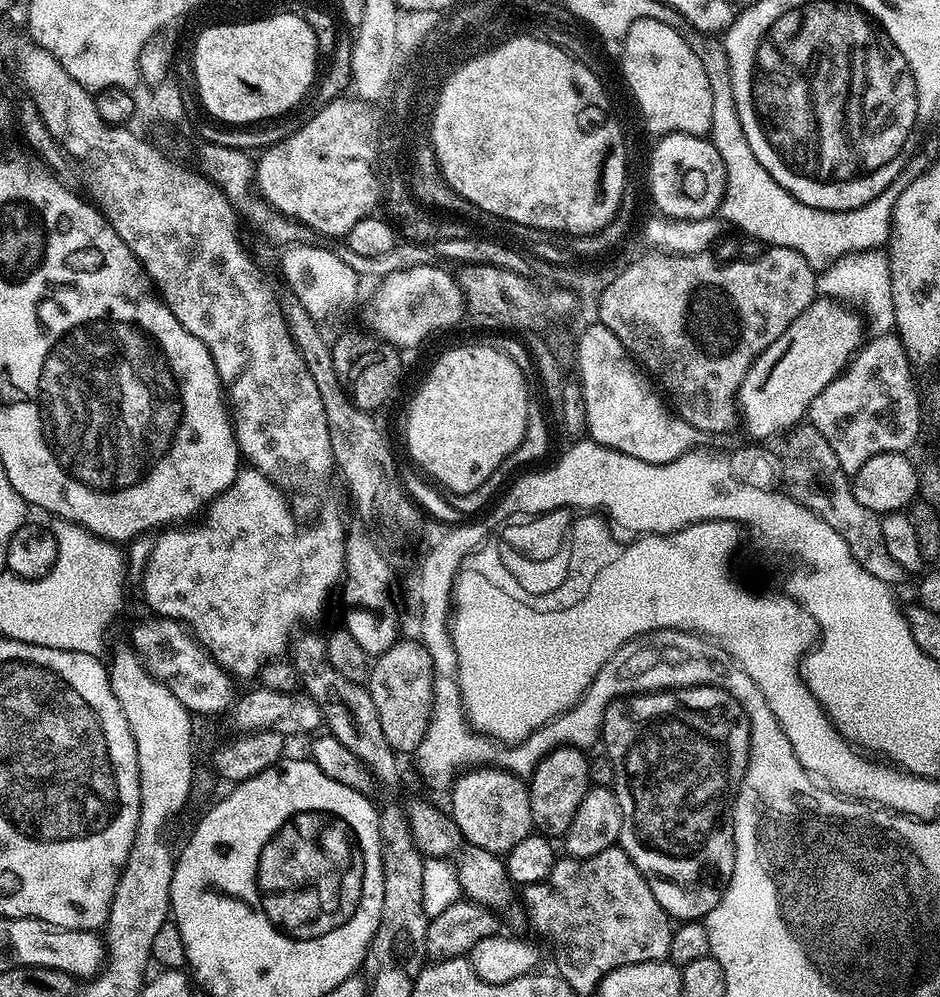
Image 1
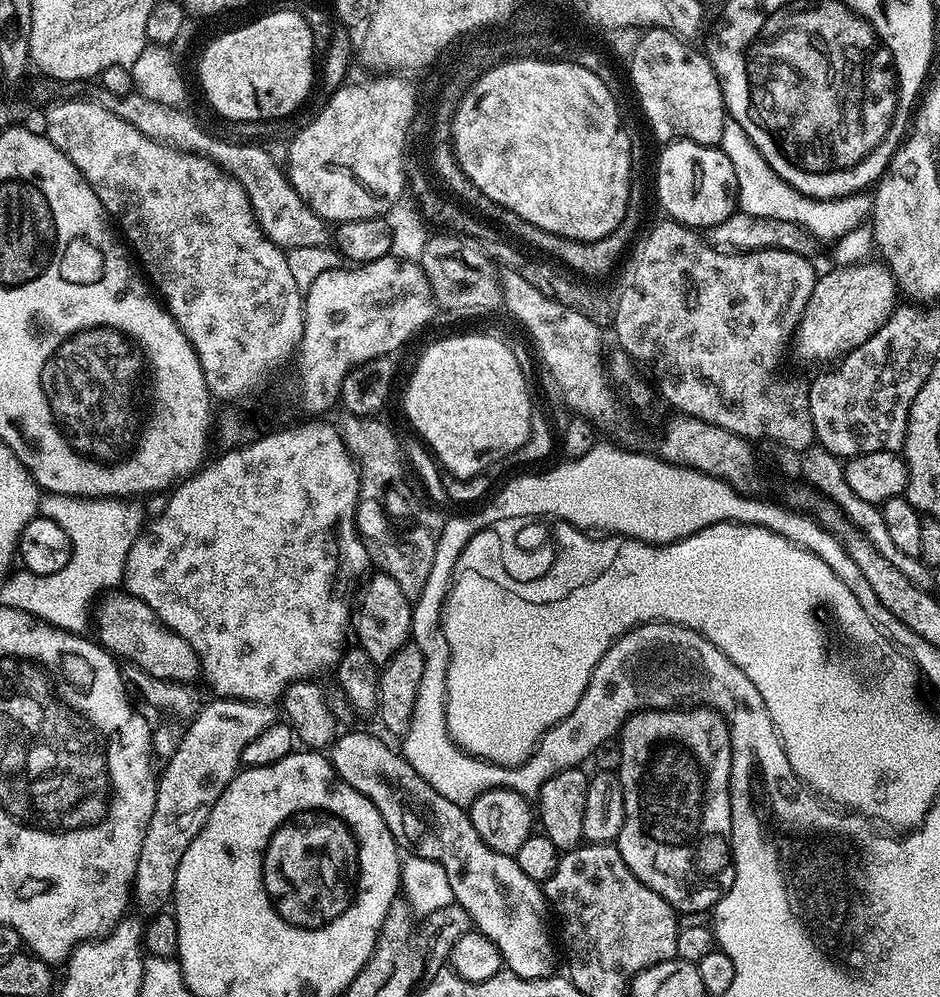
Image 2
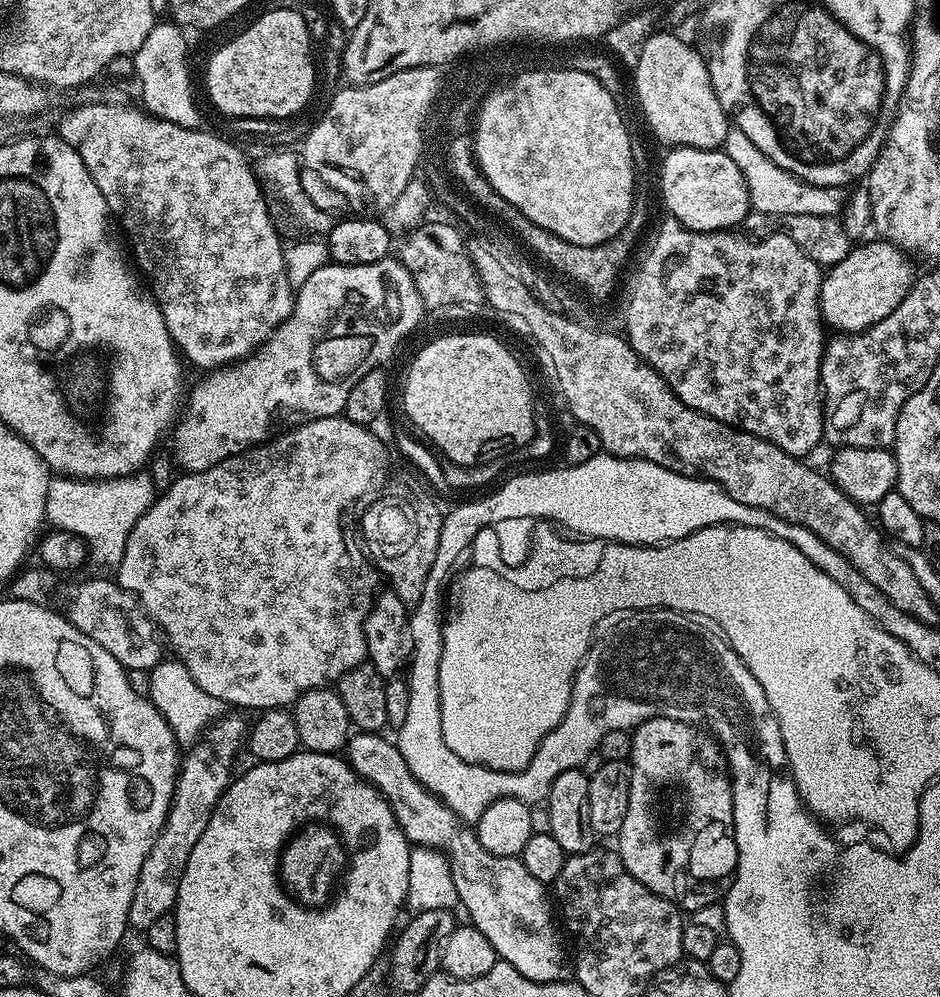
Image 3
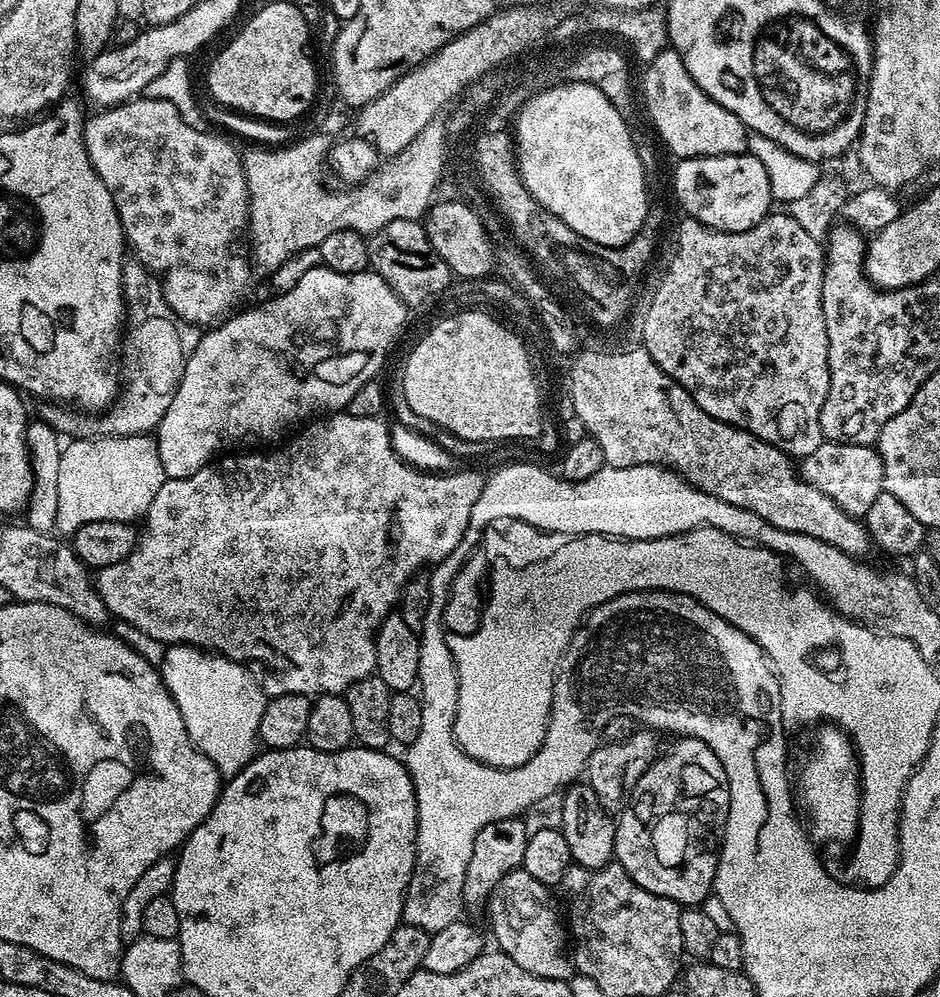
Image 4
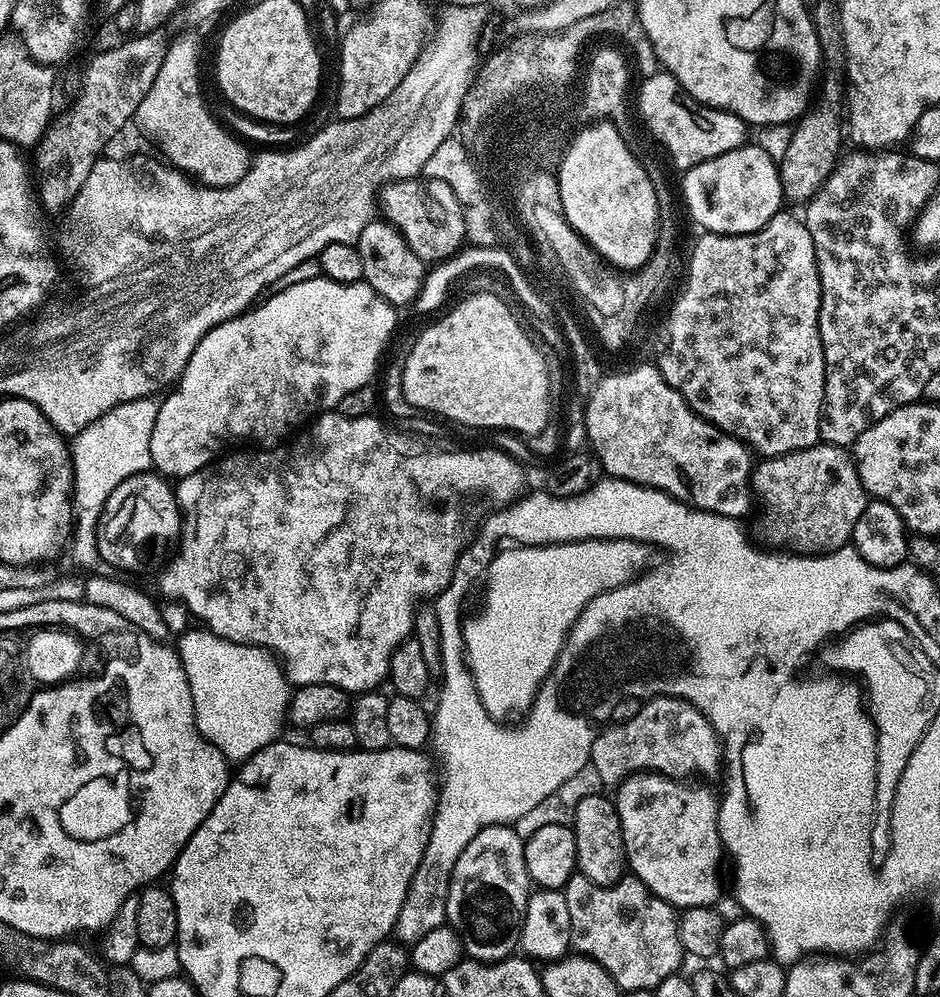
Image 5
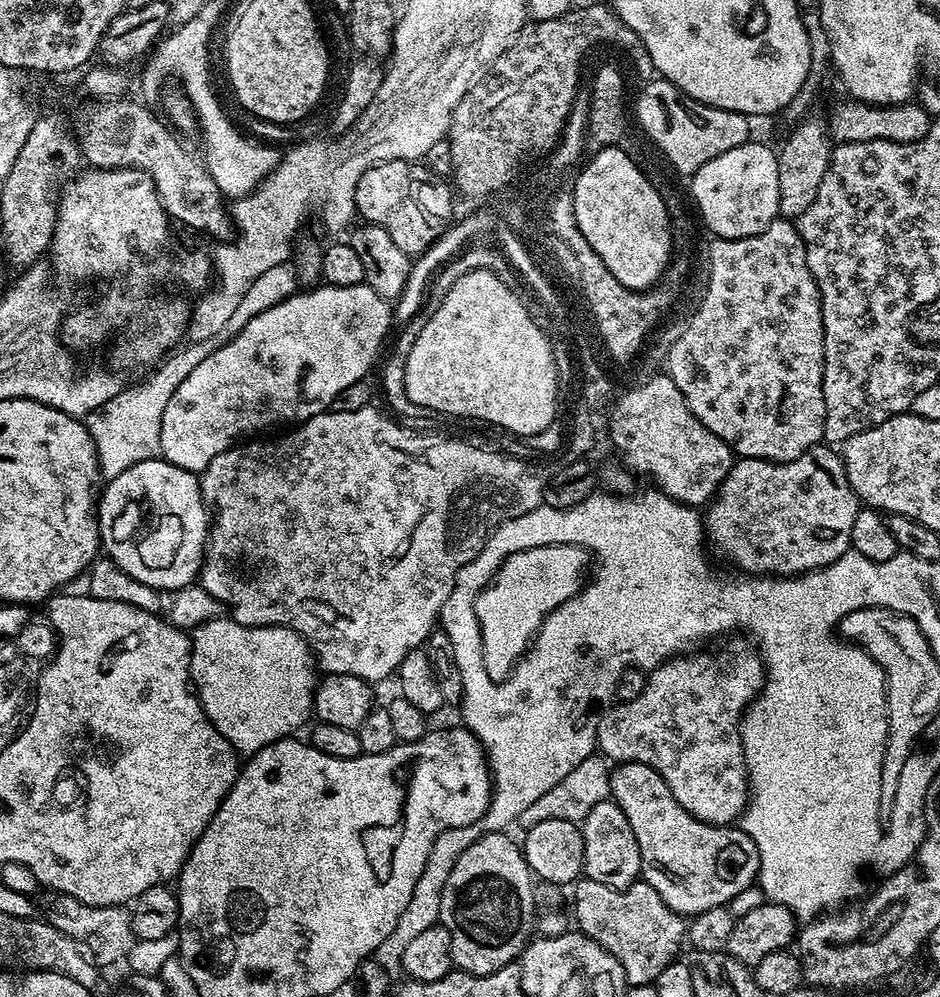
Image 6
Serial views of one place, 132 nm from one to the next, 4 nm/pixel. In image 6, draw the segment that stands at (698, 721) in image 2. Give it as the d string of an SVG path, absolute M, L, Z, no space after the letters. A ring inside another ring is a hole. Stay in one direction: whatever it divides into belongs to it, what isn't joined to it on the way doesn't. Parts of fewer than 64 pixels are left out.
M617 763L611 774L611 799L634 830L643 883L654 886L670 910L691 918L702 910L725 907L734 894L753 887L760 871L758 850L739 826L717 826L692 816L650 766Z

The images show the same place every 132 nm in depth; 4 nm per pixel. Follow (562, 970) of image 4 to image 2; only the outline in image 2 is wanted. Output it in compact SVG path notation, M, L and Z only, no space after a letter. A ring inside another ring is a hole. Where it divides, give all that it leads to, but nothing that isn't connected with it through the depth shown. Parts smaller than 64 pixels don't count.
M341 731L327 749L326 755L332 762L332 769L349 786L358 790L358 794L362 794L370 802L374 802L378 814L382 814L382 822L386 822L397 845L404 846L404 843L408 843L415 855L440 864L442 870L446 870L446 878L450 878L453 901L460 904L466 914L470 914L475 931L481 932L483 936L490 938L490 942L494 942L507 971L527 980L544 980L557 971L558 948L554 943L553 933L552 936L548 933L550 909L544 898L543 887L522 874L522 866L518 866L515 858L498 854L490 846L486 846L478 830L474 830L471 815L461 805L450 802L450 798L442 798L442 794L438 794L434 786L426 783L418 770L414 770L414 766L410 766L410 762L397 749L395 752L390 745L383 744L378 737L371 736L368 732Z

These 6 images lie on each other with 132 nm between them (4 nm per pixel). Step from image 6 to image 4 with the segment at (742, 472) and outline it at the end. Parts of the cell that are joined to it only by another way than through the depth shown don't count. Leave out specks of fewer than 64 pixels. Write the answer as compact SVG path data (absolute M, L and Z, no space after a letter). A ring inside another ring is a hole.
M825 442L818 446L818 450L814 450L814 454L799 461L798 471L807 484L814 486L814 490L822 490L826 498L846 510L846 514L857 518L864 517L874 498L878 498L878 494L884 491L882 460L875 447L866 444Z

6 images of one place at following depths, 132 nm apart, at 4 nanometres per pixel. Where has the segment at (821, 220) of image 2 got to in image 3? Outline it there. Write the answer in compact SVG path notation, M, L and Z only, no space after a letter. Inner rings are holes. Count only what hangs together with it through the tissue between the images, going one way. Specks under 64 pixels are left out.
M729 130L722 151L731 158L734 166L738 166L738 170L742 170L753 209L764 211L766 214L812 214L835 217L846 203L846 192L843 187L827 188L817 184L805 184L794 173L782 170L782 166L766 158L766 154L762 154L762 150L758 150L758 146L754 146L754 142L750 142L750 138L746 138L746 134L739 130Z

